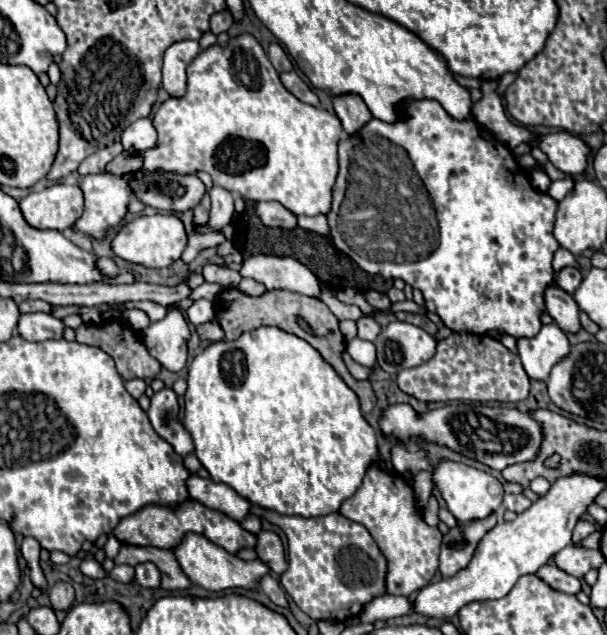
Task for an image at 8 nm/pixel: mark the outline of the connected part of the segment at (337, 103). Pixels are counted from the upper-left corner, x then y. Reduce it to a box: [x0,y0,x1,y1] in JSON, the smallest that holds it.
[332,94,372,136]

